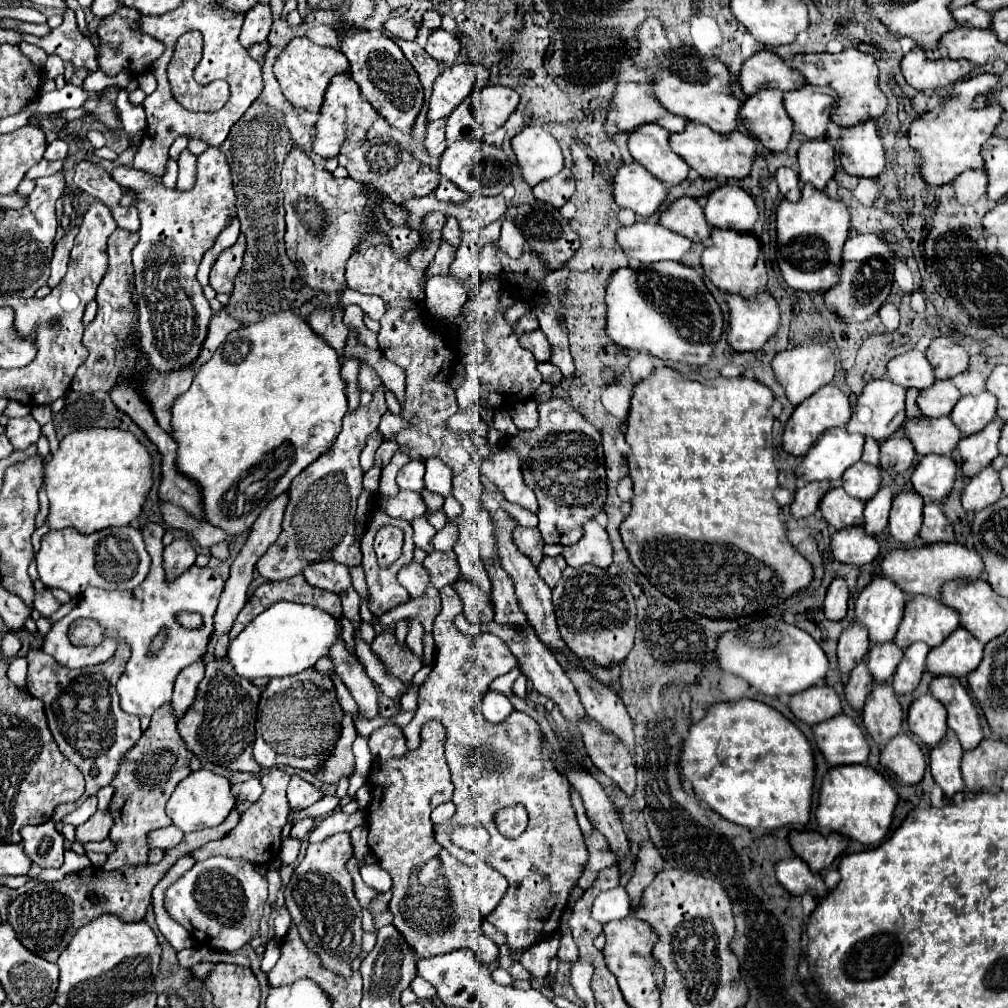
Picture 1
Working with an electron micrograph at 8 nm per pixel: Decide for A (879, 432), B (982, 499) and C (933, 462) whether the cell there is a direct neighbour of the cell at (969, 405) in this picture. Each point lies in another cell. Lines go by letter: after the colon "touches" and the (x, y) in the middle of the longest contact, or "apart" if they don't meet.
A: apart
B: apart
C: apart

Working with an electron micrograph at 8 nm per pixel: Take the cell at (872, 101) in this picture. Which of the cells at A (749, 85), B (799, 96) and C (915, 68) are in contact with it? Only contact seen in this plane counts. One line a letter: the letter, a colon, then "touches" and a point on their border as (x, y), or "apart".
A: touches (799, 71)
B: touches (833, 89)
C: apart

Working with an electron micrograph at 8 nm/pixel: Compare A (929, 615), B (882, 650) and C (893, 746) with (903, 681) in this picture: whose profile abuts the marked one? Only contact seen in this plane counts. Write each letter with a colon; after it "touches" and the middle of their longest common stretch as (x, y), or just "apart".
A: touches (918, 641)
B: touches (897, 664)
C: apart

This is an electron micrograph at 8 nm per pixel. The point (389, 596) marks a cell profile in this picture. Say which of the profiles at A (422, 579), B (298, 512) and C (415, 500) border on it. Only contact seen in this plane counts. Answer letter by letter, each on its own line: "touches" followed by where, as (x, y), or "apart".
A: touches (400, 583)
B: touches (361, 552)
C: touches (393, 516)

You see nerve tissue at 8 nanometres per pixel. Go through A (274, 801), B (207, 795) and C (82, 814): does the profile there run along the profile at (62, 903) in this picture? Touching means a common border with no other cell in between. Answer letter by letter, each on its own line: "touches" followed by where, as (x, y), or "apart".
A: touches (220, 837)
B: touches (211, 826)
C: apart

